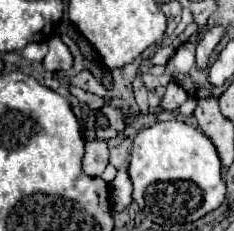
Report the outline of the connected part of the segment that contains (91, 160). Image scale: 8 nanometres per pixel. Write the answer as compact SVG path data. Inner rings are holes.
M102 140L86 142L86 152L82 158L82 172L88 176L100 176L108 164L108 146Z

